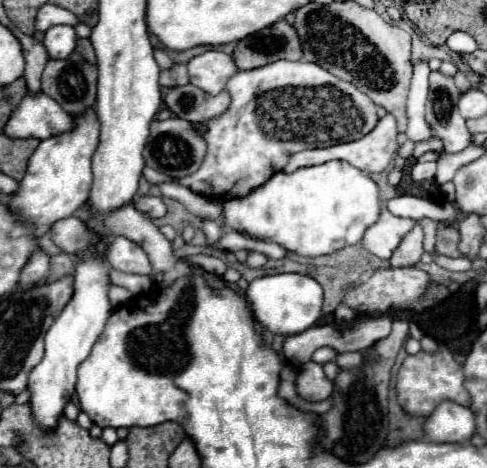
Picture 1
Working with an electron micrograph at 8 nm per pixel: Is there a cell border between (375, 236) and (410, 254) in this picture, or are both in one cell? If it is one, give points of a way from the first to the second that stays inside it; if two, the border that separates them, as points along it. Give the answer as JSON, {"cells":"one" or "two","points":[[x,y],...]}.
{"cells":"two","points":[[390,259],[390,257],[394,254],[394,251],[398,248],[398,245],[402,242],[402,239],[417,224],[419,224]]}

